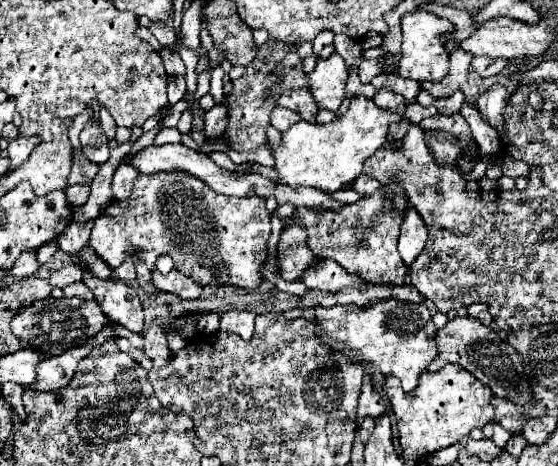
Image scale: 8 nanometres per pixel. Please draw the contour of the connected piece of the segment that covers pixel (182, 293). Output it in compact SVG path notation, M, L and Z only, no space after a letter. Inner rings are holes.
M158 270L152 272L152 282L156 284L156 288L160 288L162 292L172 292L184 300L196 300L202 294L202 288L196 286L196 282L176 270L172 270L170 274L162 276Z

